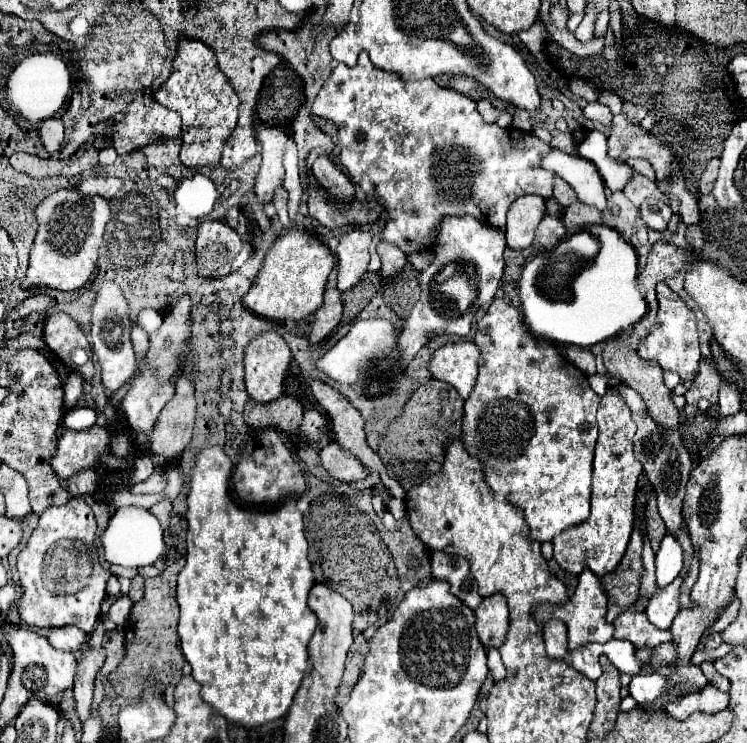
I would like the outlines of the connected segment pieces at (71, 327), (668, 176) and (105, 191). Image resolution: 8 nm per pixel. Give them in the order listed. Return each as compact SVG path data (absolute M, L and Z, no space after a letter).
M56 312L48 316L44 324L44 340L46 340L46 346L52 352L56 352L60 360L64 360L66 366L68 366L68 360L72 360L70 352L74 348L84 348L90 354L90 344L84 332L76 324L76 320L64 312Z
M616 114L614 120L612 120L612 134L608 138L608 156L616 162L624 162L628 158L644 158L652 164L654 172L656 172L656 180L664 180L664 194L668 196L676 196L680 200L680 219L686 226L690 224L698 224L700 220L700 210L698 210L698 198L692 196L686 188L684 188L684 176L682 176L682 170L680 170L680 162L678 158L670 152L670 148L658 140L658 136L654 134L648 134L644 132L642 128L630 124L626 120L624 114Z
M88 178L84 182L80 182L78 192L84 196L102 196L106 200L110 200L122 186L120 178Z

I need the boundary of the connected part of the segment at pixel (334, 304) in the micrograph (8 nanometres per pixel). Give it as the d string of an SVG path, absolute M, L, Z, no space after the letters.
M334 268L326 282L324 304L314 314L310 342L312 344L322 342L340 324L340 320L342 320L342 302L340 302L340 290L336 288L336 268Z

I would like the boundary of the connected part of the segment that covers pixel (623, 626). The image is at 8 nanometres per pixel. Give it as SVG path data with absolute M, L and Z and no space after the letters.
M634 606L626 608L616 620L614 620L614 638L618 640L630 640L634 644L634 648L656 648L662 642L670 642L672 634L670 630L660 630L656 628L646 612L636 610Z

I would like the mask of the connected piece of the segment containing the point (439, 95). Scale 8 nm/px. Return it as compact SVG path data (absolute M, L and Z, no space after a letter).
M360 52L358 56L358 64L354 68L346 66L346 64L338 64L328 82L322 86L320 94L314 100L312 112L328 118L336 124L338 128L338 144L340 144L340 160L344 164L344 168L348 170L352 182L356 182L368 196L376 198L384 210L386 210L386 228L382 232L382 240L396 244L404 254L412 254L412 252L420 252L420 250L432 250L438 234L440 234L440 222L444 220L444 216L474 216L476 220L492 226L492 228L500 228L504 230L506 226L506 212L510 208L510 204L524 196L524 194L538 194L542 198L550 198L552 196L552 186L554 186L554 174L548 170L540 168L540 160L548 154L548 150L552 150L546 142L542 142L540 138L536 138L532 132L524 132L524 130L516 130L516 128L500 128L496 124L486 124L482 120L482 116L476 110L476 102L470 100L468 96L450 90L450 88L440 88L432 78L424 78L424 80L416 80L416 82L404 82L398 76L378 70L376 66L372 66L370 58L366 52Z

